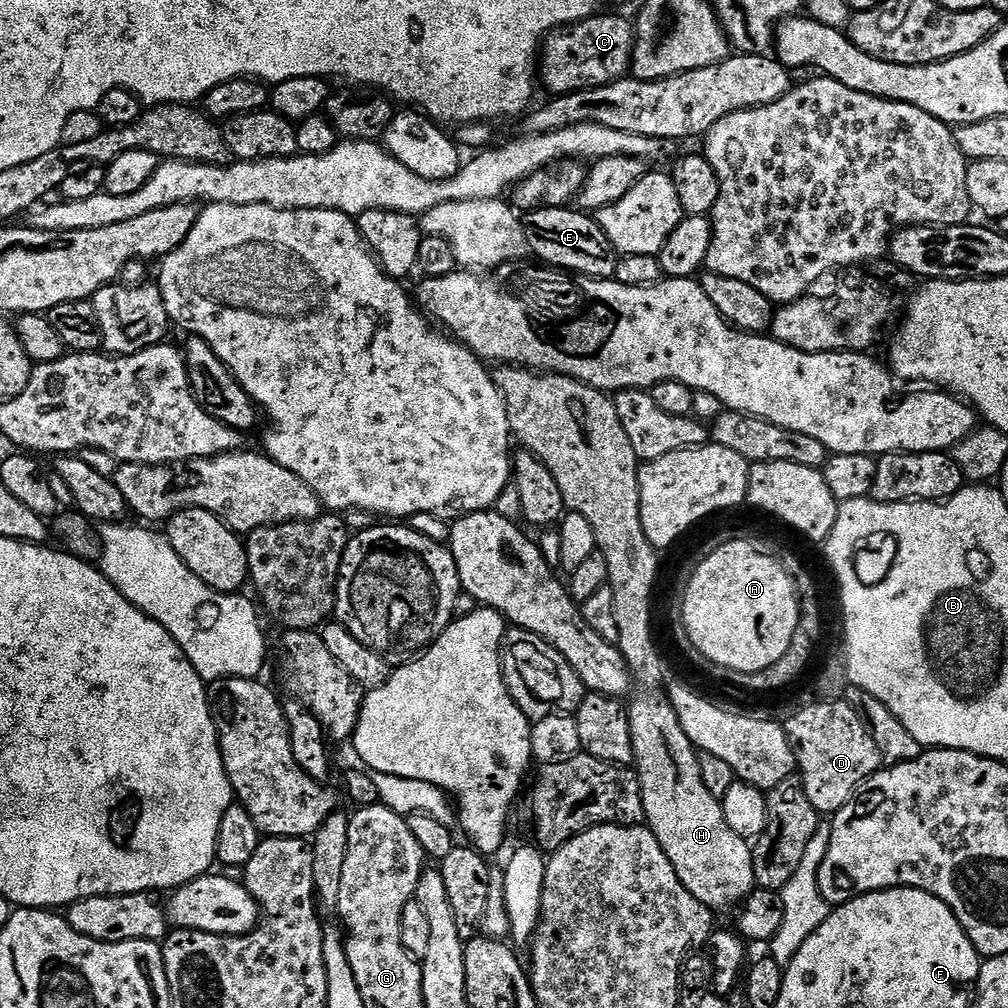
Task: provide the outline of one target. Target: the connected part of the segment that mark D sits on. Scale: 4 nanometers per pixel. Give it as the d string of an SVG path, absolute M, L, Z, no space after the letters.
M843 699L831 702L815 702L808 704L801 712L793 714L786 720L788 741L796 759L795 771L804 786L806 798L810 798L810 806L814 806L821 814L835 814L842 806L846 806L852 799L857 788L882 767L882 757L874 738L870 734L868 725L859 716L852 705Z

